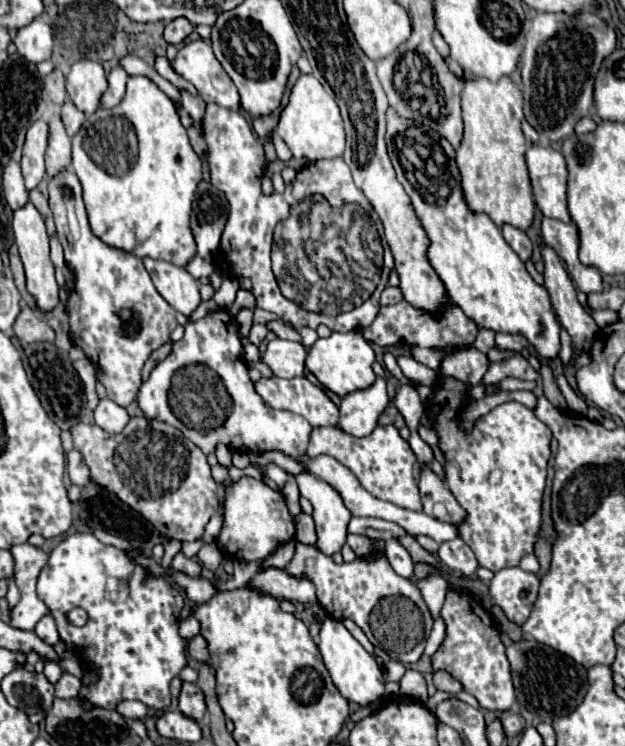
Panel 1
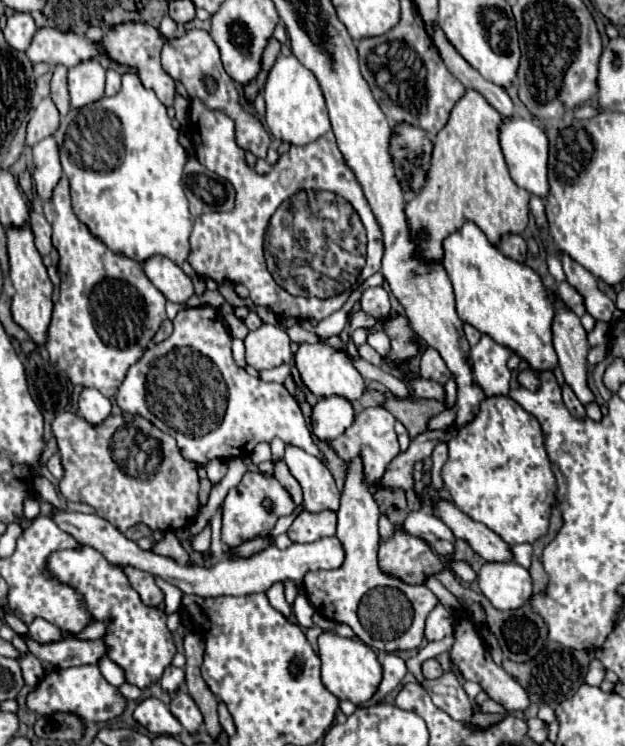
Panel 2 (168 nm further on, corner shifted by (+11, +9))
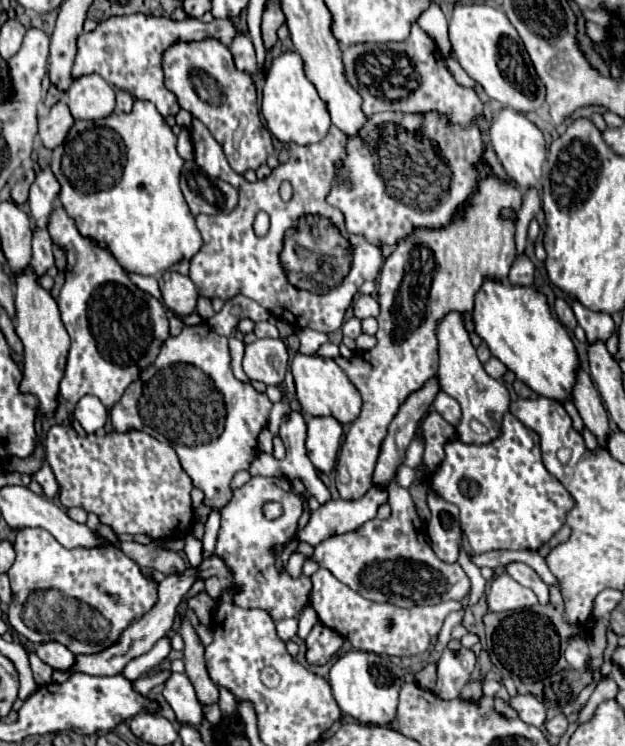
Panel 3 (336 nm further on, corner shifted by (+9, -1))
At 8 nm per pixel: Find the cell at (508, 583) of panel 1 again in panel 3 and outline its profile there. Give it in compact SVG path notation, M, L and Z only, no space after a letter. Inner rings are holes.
M507 574L493 578L487 590L489 612L507 612L507 610L517 610L517 608L535 606L535 604L537 604L535 592L531 588L521 586Z

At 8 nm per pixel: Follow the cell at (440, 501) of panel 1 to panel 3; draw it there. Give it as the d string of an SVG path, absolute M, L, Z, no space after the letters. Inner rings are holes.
M511 562L511 564L505 566L505 570L507 570L507 574L509 574L513 580L517 580L519 584L531 588L531 590L537 594L537 598L539 598L541 604L547 604L547 602L549 602L547 584L539 578L539 574L537 574L531 566L521 564L521 562Z

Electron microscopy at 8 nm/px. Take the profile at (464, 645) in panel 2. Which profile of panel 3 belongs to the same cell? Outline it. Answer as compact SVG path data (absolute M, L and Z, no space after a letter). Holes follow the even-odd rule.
M517 694L517 696L511 696L509 698L509 704L513 710L517 710L519 718L531 726L537 726L537 728L543 728L543 722L545 722L545 706L531 694L523 696L523 694Z

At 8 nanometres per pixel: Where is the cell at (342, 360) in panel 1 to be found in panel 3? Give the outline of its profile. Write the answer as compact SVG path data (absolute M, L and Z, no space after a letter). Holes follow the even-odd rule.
M295 354L291 362L291 372L295 378L295 388L297 388L297 400L301 408L309 416L333 416L341 424L351 424L359 412L361 412L361 394L359 390L351 384L347 374L339 368L339 364L331 358L321 358L321 356L305 356L305 354Z

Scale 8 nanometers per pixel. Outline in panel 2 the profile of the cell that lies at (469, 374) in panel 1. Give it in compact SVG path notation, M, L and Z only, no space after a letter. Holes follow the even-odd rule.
M427 348L423 352L419 374L421 374L421 378L433 380L433 382L439 382L439 384L445 384L451 378L447 364L443 362L443 358L439 356L439 352L435 348Z

